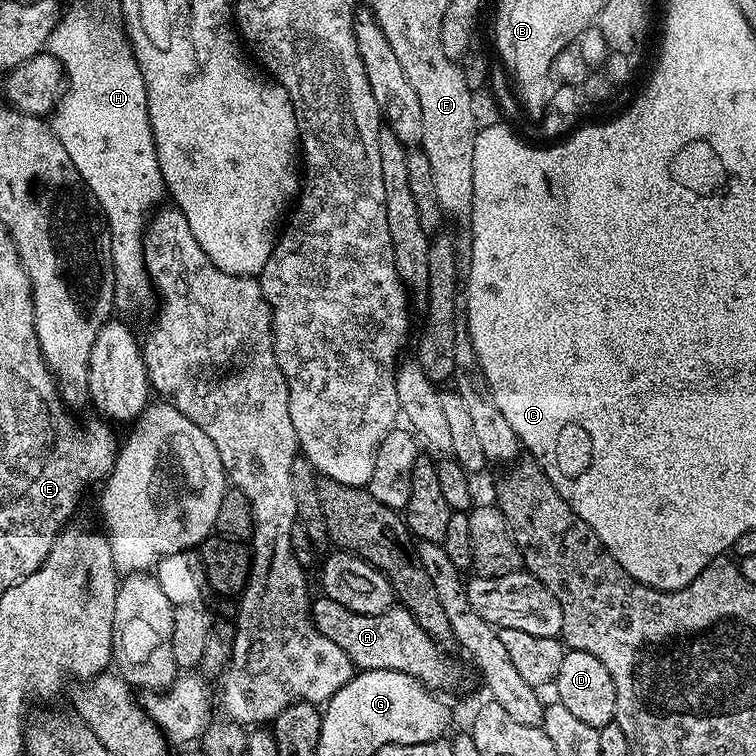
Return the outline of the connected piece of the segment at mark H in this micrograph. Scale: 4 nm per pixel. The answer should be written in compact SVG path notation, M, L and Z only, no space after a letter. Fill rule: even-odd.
M72 8L57 21L46 48L64 69L66 87L51 113L50 127L58 142L66 146L70 162L74 162L85 189L102 213L112 253L112 276L116 280L115 303L133 304L140 308L154 300L153 283L144 264L146 217L161 203L160 199L165 199L166 189L150 126L146 82L124 30L111 16L108 8Z

